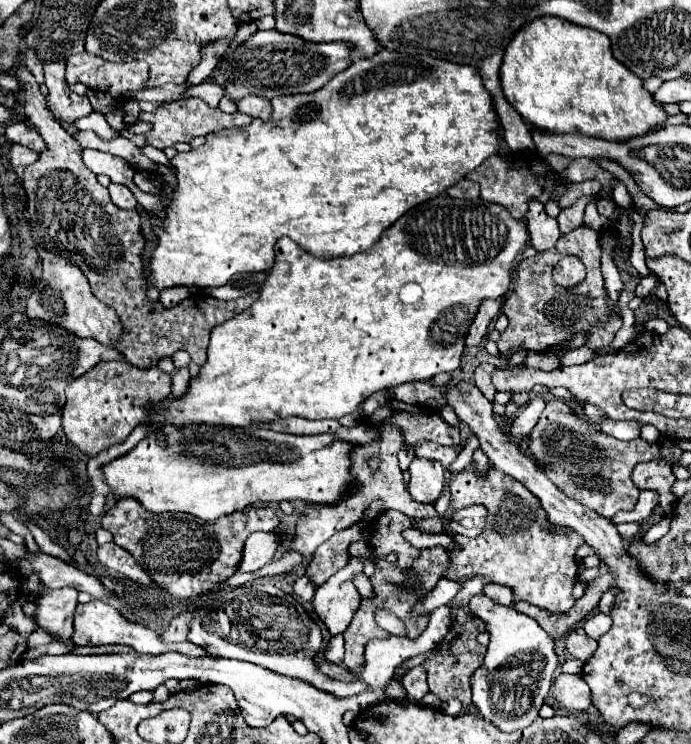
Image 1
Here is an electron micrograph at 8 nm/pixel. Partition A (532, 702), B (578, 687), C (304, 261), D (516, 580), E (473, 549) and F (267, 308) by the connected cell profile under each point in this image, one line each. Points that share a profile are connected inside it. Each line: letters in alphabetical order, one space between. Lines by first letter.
A
B
C F
D E

